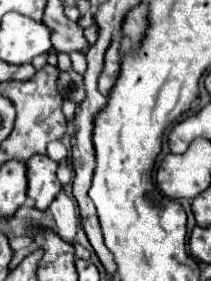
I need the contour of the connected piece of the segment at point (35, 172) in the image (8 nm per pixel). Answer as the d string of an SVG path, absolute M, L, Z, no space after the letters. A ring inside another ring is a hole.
M34 155L26 161L26 177L28 177L28 197L36 201L36 209L44 211L52 203L52 199L62 189L56 177L56 163L48 155Z

